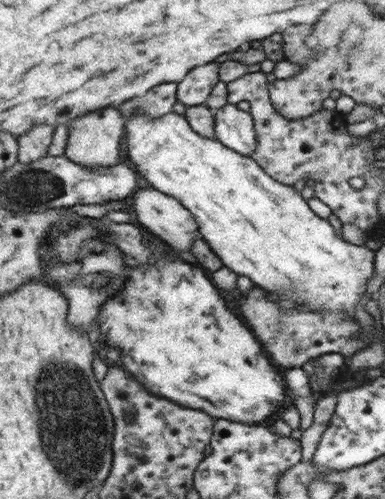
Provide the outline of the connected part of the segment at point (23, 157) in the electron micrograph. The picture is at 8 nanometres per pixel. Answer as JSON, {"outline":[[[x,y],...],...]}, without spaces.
{"outline":[[[36,125],[17,138],[19,145],[17,158],[21,164],[29,164],[48,156],[48,146],[52,143],[55,128],[48,125]]]}

